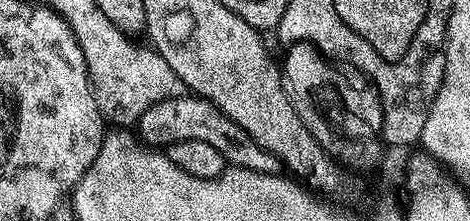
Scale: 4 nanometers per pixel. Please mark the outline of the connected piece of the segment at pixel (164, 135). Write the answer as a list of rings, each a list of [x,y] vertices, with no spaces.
[[[185,96],[162,100],[142,112],[138,123],[139,130],[139,141],[148,148],[166,148],[178,140],[206,140],[206,144],[222,152],[225,163],[247,170],[257,169],[261,165],[259,162],[266,158],[264,149],[251,141],[245,130],[238,128],[238,124],[230,121],[217,106],[210,104],[205,98]]]

